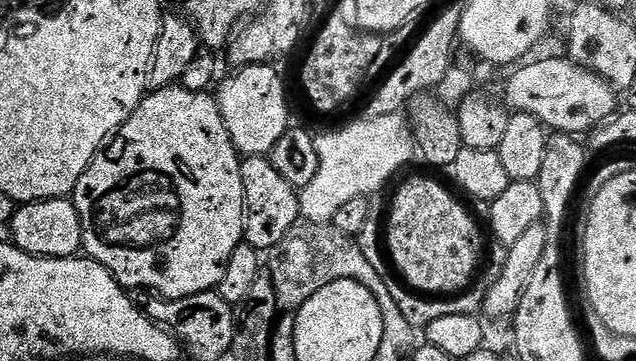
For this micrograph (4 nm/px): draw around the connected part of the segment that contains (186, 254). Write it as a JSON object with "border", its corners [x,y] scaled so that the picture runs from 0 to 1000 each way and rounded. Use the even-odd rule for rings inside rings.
{"border":[[[250,241],[237,249],[212,302],[208,324],[162,404],[160,416],[138,457],[119,512],[113,557],[123,582],[129,615],[129,679],[134,704],[179,759],[179,776],[190,795],[231,795],[258,828],[292,828],[299,817],[313,817],[343,798],[352,767],[355,726],[365,701],[384,670],[387,645],[387,548],[384,546],[384,490],[381,488],[382,432],[374,427],[365,380],[352,346],[352,324],[343,299],[343,277],[330,252],[299,252],[294,241]]]}

